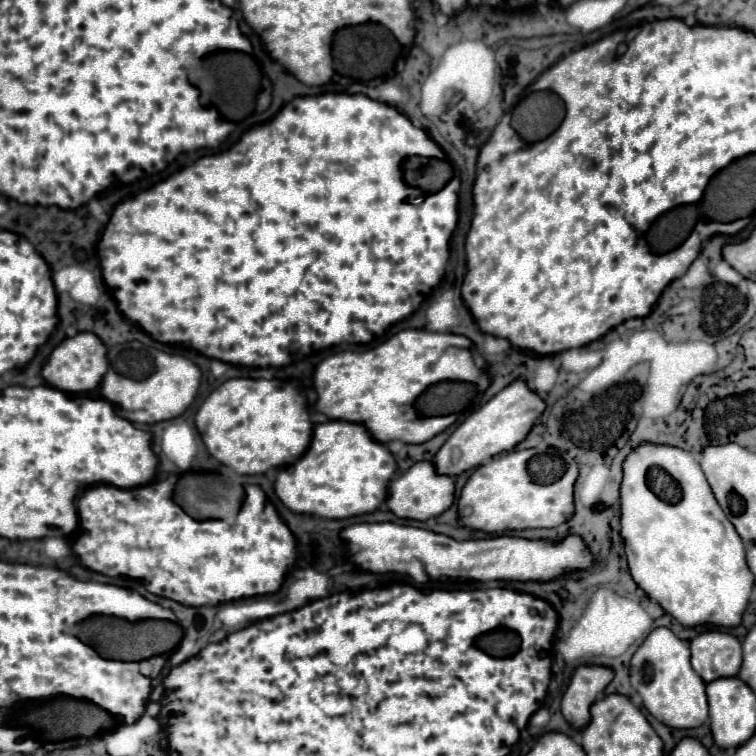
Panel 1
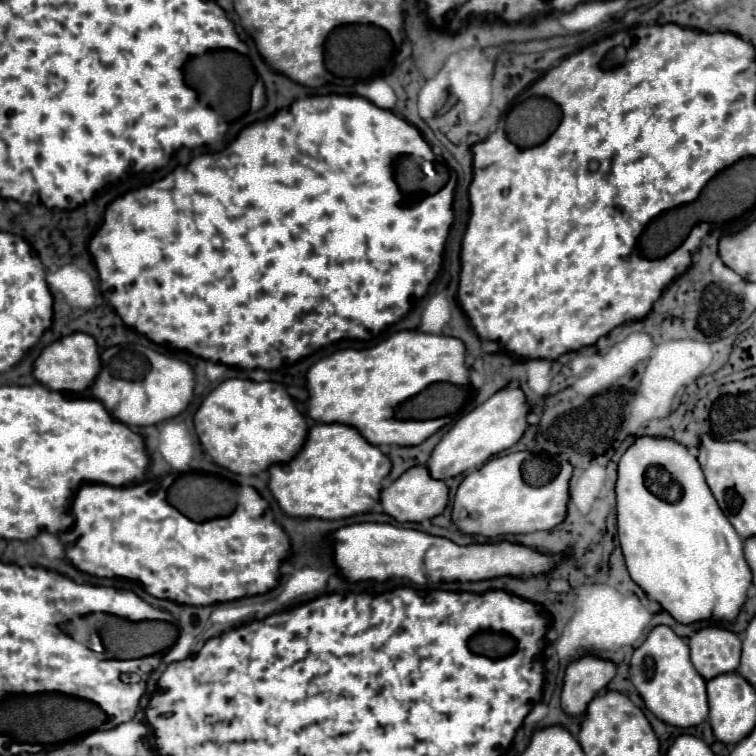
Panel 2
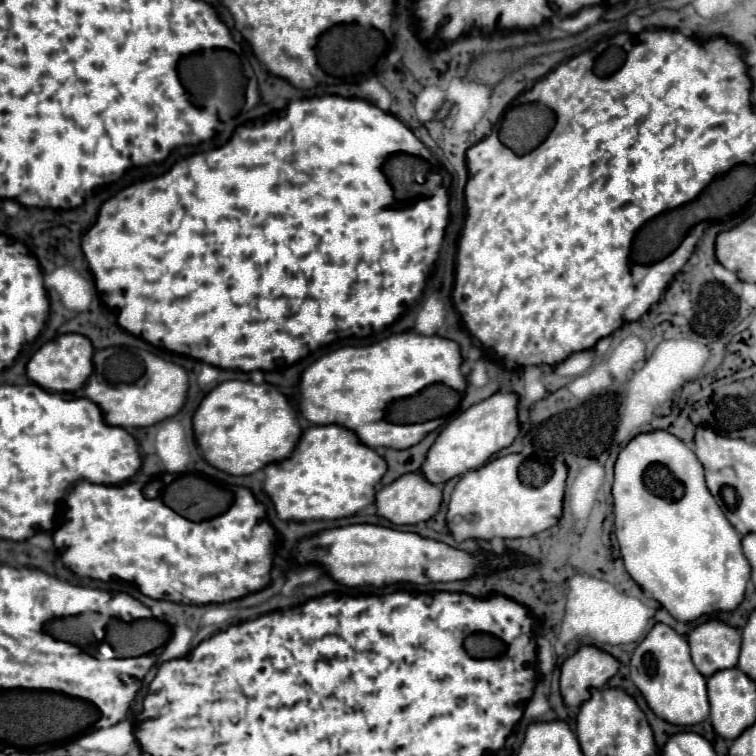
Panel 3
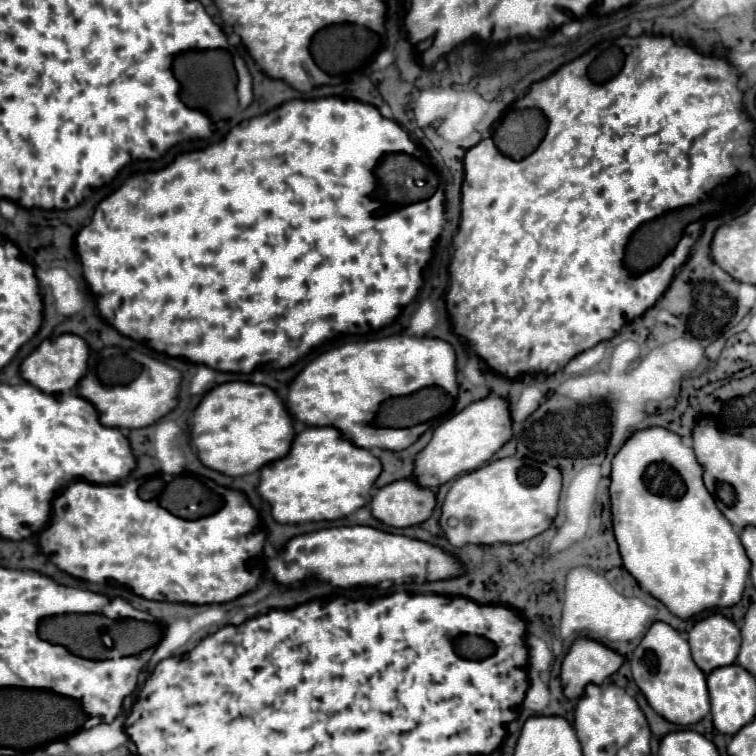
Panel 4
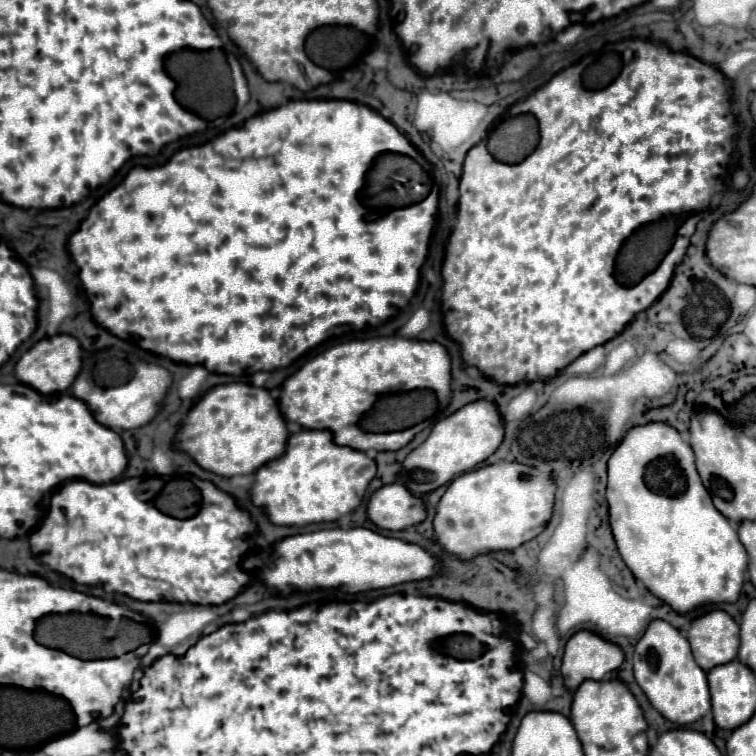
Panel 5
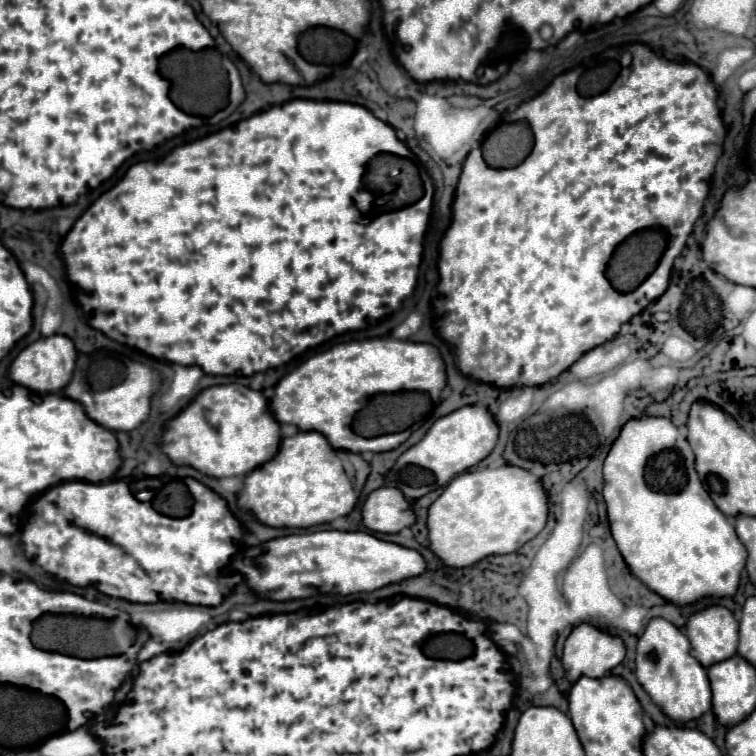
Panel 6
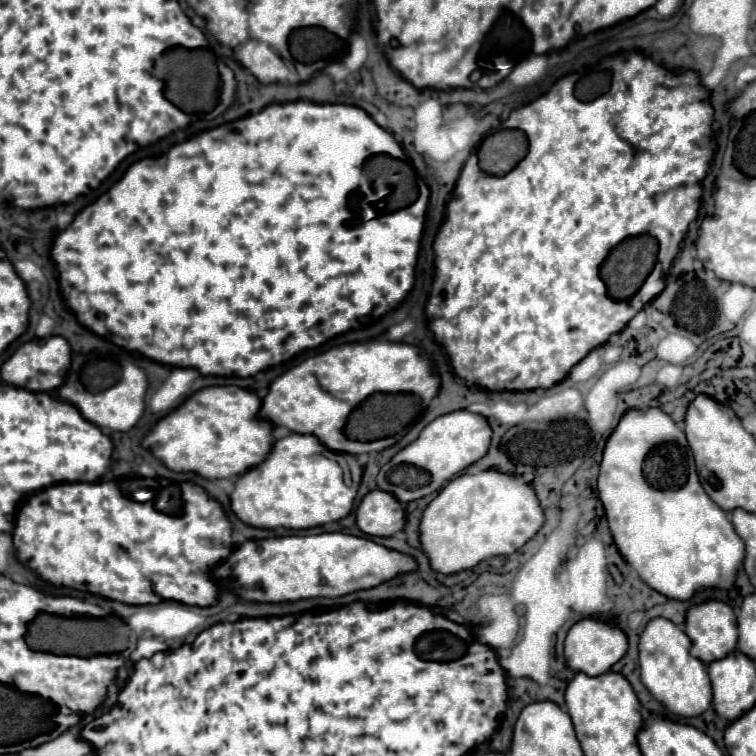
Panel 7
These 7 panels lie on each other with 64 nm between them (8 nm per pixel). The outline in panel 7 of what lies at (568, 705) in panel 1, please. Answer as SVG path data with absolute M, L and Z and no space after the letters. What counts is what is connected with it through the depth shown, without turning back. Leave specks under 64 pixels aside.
M592 618L576 622L568 630L568 636L564 642L566 666L572 672L584 672L588 676L600 676L600 674L608 672L626 654L626 650L628 650L628 640L622 630L618 630L616 626L612 626L608 622L598 622Z

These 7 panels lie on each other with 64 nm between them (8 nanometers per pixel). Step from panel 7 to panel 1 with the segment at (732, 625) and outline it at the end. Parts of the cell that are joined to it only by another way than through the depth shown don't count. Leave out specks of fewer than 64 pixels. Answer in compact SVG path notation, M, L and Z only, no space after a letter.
M704 632L691 640L684 640L690 648L690 666L696 670L696 674L704 682L712 682L718 678L734 678L742 664L742 646L738 638L726 634L726 632Z

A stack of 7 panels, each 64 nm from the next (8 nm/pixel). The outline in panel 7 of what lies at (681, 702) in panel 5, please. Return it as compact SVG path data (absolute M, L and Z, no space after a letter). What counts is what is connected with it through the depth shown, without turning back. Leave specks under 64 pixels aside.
M654 618L646 624L640 644L638 644L638 662L640 662L640 680L648 692L666 706L666 710L680 718L692 718L706 712L712 704L712 688L708 680L707 666L704 662L690 656L692 642L688 636L670 620Z

